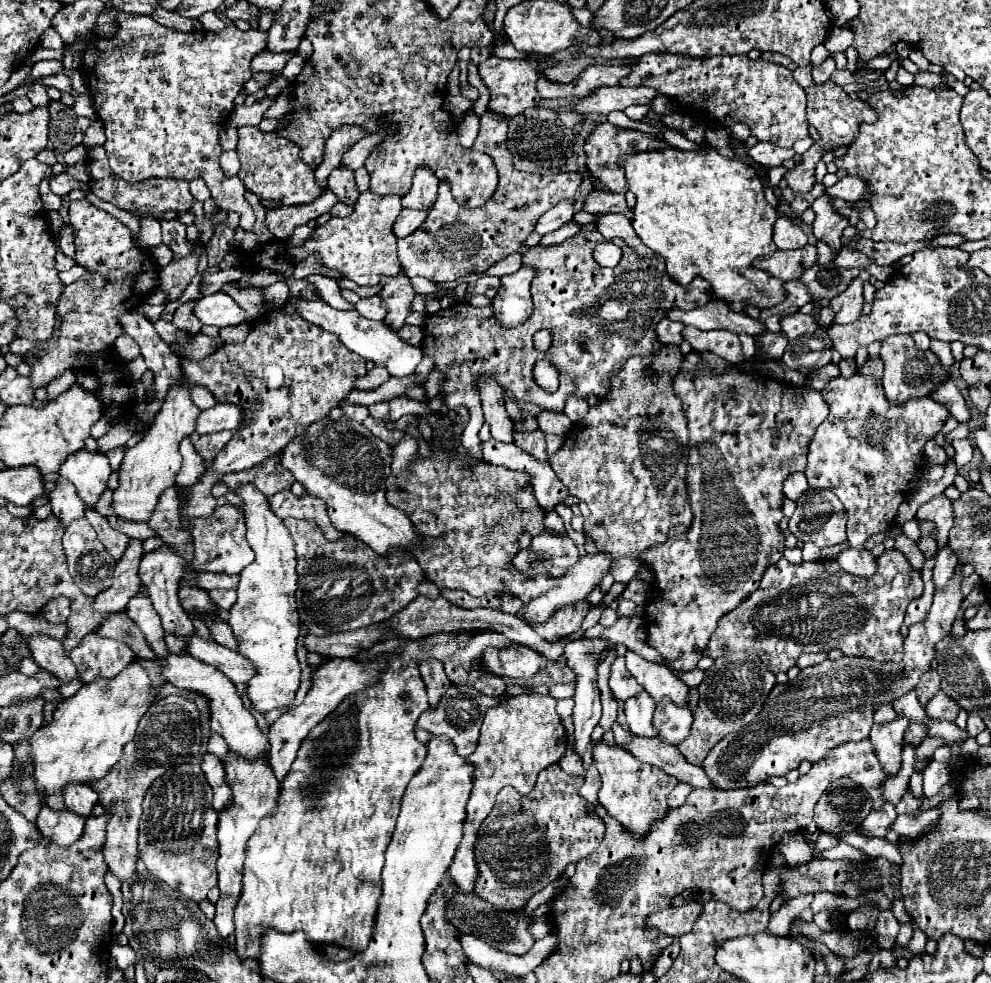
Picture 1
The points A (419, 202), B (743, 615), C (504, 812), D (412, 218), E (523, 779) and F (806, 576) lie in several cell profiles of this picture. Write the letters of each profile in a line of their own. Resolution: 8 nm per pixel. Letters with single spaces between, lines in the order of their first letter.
A
B F
C
D
E

